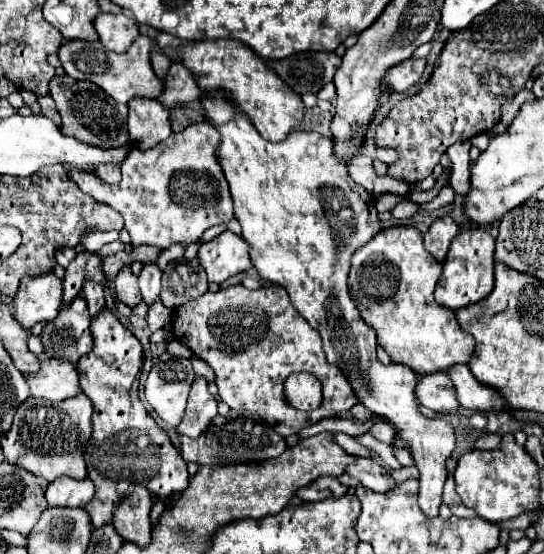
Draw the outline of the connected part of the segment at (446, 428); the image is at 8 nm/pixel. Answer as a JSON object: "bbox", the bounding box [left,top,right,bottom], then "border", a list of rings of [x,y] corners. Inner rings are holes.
{"bbox":[201,92,455,516],"border":[[[217,92],[215,98],[213,94],[209,98],[203,96],[201,104],[207,110],[207,120],[221,132],[221,144],[217,148],[217,156],[219,156],[219,162],[223,166],[225,178],[231,188],[231,196],[235,202],[235,218],[243,226],[243,240],[251,246],[253,266],[257,268],[259,276],[265,282],[279,284],[289,292],[291,304],[321,334],[327,360],[335,364],[337,368],[341,368],[357,400],[369,412],[387,418],[401,430],[399,438],[411,444],[415,464],[421,472],[419,506],[427,516],[437,516],[439,506],[441,506],[445,478],[447,478],[445,460],[455,450],[455,430],[445,416],[431,420],[421,414],[419,402],[415,398],[417,374],[413,370],[401,364],[385,366],[377,360],[375,330],[363,322],[357,306],[353,304],[349,296],[349,286],[347,286],[347,274],[349,274],[353,252],[365,246],[381,230],[381,222],[375,210],[375,196],[369,194],[363,186],[355,182],[353,182],[353,192],[351,192],[351,176],[347,172],[347,164],[337,162],[337,158],[333,158],[333,138],[331,136],[325,136],[319,132],[293,130],[283,142],[269,142],[261,134],[257,134],[249,118],[235,112],[231,102],[221,92]]]}

